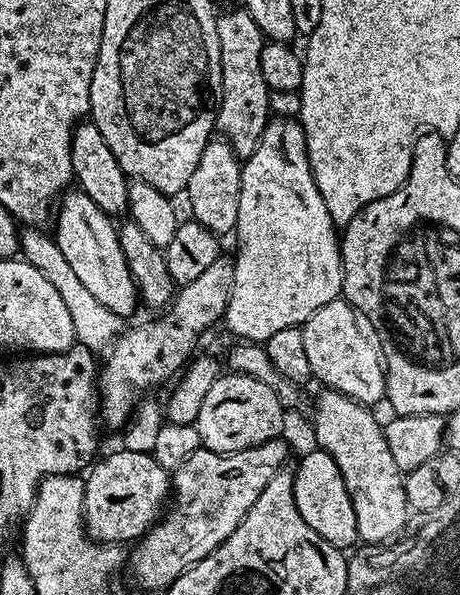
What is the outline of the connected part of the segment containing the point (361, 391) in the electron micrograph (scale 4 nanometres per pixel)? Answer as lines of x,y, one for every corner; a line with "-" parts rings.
340,297
329,301
302,326
305,353
312,376
330,390
339,391
364,406
376,406
387,393
387,371
382,346
371,337
358,311

